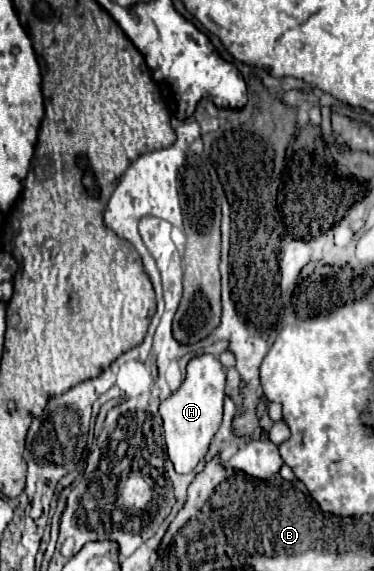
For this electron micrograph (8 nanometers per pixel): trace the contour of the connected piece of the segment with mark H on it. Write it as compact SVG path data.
M202 353L188 361L184 383L166 401L162 401L160 415L164 421L166 449L178 473L190 473L204 459L210 441L214 439L222 421L224 385L226 385L226 371L218 361L218 357Z

